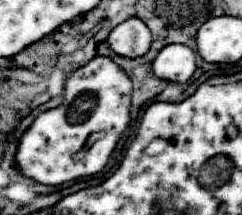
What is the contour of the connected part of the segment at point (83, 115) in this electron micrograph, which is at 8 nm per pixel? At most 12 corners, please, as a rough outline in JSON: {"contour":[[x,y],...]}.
{"contour":[[106,56],[20,136],[18,172],[58,186],[100,172],[130,122]]}

